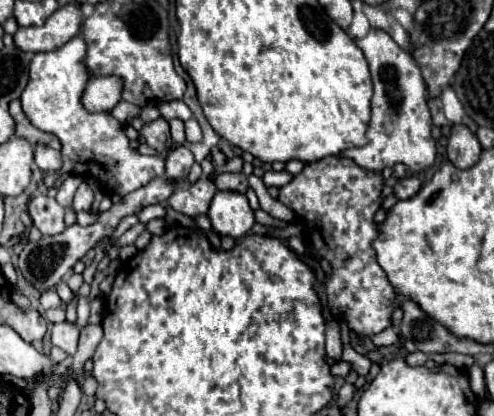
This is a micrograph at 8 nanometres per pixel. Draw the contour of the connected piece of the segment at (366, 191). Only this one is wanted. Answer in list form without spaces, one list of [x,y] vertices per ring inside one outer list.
[[[327,156],[317,162],[305,164],[303,172],[297,174],[287,186],[279,190],[279,202],[289,206],[309,228],[309,236],[315,252],[319,252],[323,258],[331,262],[333,270],[331,274],[325,274],[325,292],[333,316],[339,318],[339,314],[345,312],[349,328],[359,332],[361,336],[377,334],[391,324],[389,318],[395,300],[395,290],[389,284],[383,268],[379,266],[377,254],[373,250],[373,240],[377,238],[377,224],[373,222],[373,216],[381,208],[381,188],[383,188],[383,178],[379,172],[365,170],[349,158]]]

